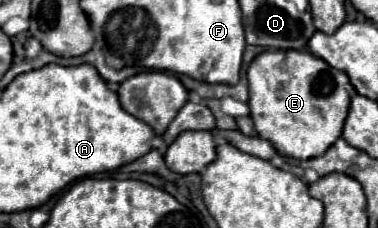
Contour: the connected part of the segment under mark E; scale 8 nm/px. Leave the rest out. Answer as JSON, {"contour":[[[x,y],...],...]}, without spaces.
{"contour":[[[270,49],[254,57],[248,67],[248,107],[254,127],[262,139],[292,159],[324,155],[340,137],[350,99],[356,93],[346,73],[330,67],[308,51]]]}

